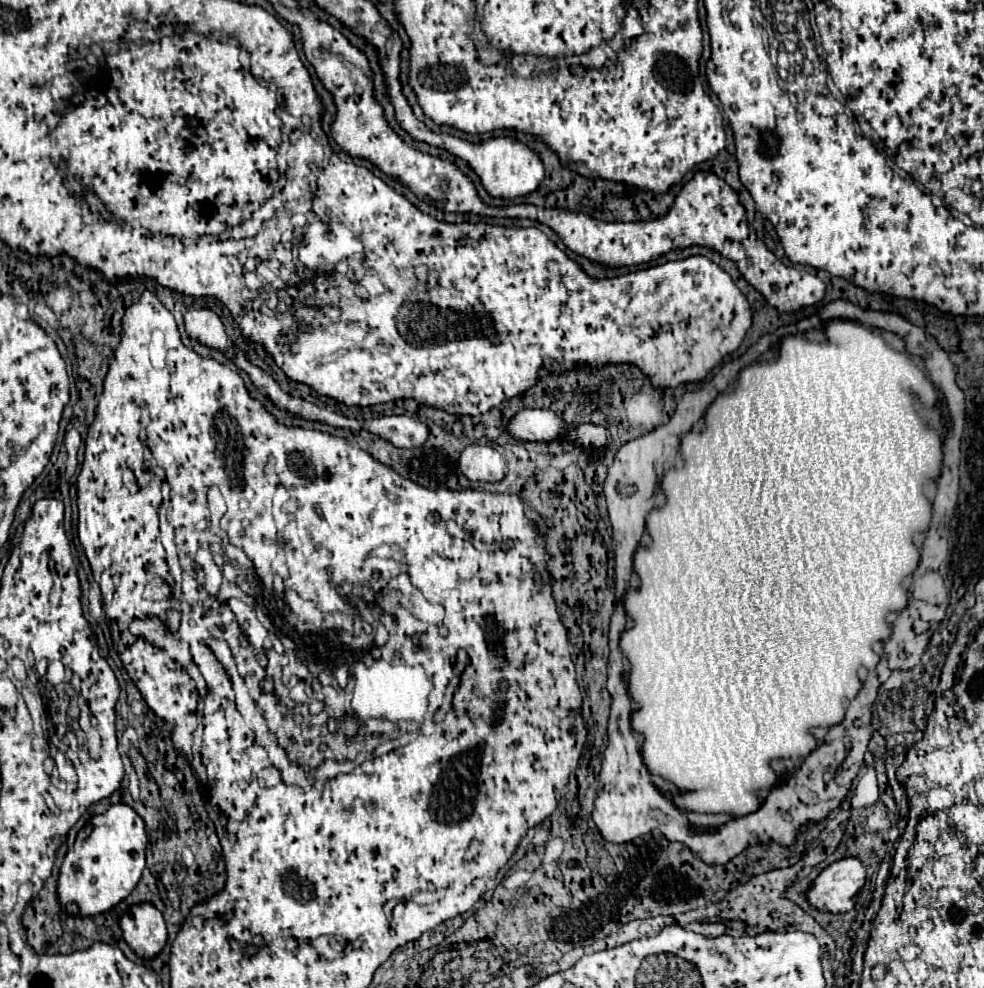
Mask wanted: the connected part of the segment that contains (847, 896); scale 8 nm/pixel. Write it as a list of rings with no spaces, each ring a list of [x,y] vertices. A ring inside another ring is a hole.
[[[847,857],[825,867],[805,893],[807,901],[829,913],[845,913],[853,909],[857,891],[865,885],[865,867],[859,859]]]

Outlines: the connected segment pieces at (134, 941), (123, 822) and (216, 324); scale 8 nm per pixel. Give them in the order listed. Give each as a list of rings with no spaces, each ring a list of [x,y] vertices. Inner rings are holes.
[[[137,903],[137,905],[131,905],[127,913],[123,913],[119,917],[119,927],[123,931],[123,939],[127,941],[127,945],[143,959],[153,959],[163,947],[165,947],[165,941],[167,941],[167,927],[165,927],[165,921],[163,921],[163,915],[161,911],[151,905],[151,903]]]
[[[125,803],[111,805],[103,815],[93,815],[87,825],[77,833],[73,851],[67,853],[61,873],[59,873],[59,901],[65,907],[65,899],[73,899],[79,905],[79,915],[97,915],[103,911],[113,909],[121,899],[125,899],[141,879],[145,869],[145,847],[147,847],[147,833],[145,823],[137,815],[137,811]]]
[[[191,309],[185,313],[185,331],[193,341],[211,349],[225,351],[229,347],[223,323],[211,309]]]

